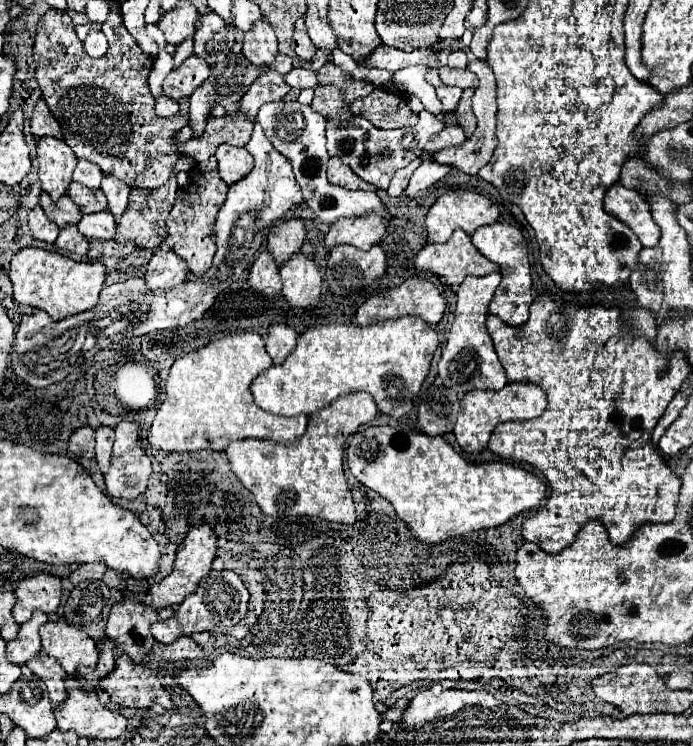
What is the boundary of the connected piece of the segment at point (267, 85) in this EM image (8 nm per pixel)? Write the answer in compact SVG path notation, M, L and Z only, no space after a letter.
M268 71L264 75L260 75L254 85L250 85L248 93L242 97L238 111L246 113L246 117L256 117L258 109L264 103L272 103L272 101L280 101L286 93L290 91L290 85L286 85L282 73L278 71Z

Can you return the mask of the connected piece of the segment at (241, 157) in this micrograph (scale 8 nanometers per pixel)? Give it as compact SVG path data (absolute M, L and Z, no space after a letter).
M222 143L216 149L216 159L218 159L220 177L228 185L232 185L232 183L240 181L244 175L248 175L252 165L254 165L250 153L244 147L234 147L234 145L228 145L228 143Z

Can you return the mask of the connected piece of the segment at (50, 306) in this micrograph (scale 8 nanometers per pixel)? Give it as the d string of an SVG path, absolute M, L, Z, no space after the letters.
M26 247L20 249L10 261L10 279L18 303L46 311L54 321L92 309L104 287L106 269L102 263L80 263L66 255Z

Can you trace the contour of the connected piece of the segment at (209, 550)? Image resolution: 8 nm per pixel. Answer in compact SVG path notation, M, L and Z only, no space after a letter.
M200 525L200 527L192 527L190 533L186 535L186 539L182 541L182 545L178 547L178 553L176 553L176 563L174 563L174 569L168 577L162 579L162 583L156 583L148 589L150 597L152 597L152 607L154 609L162 609L162 607L176 607L180 605L186 595L194 593L198 583L210 573L210 567L212 567L212 561L216 557L216 535L212 533L212 529L208 525Z

